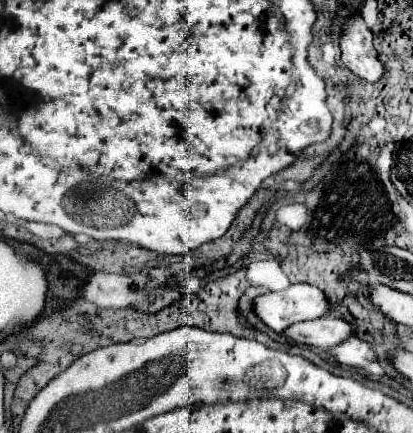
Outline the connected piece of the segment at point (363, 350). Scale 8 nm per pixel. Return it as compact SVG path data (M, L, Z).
M350 336L346 338L344 342L340 342L338 346L334 346L330 352L330 358L338 364L344 364L344 366L366 366L370 360L374 360L374 352L370 350L370 344L356 338L356 336Z

